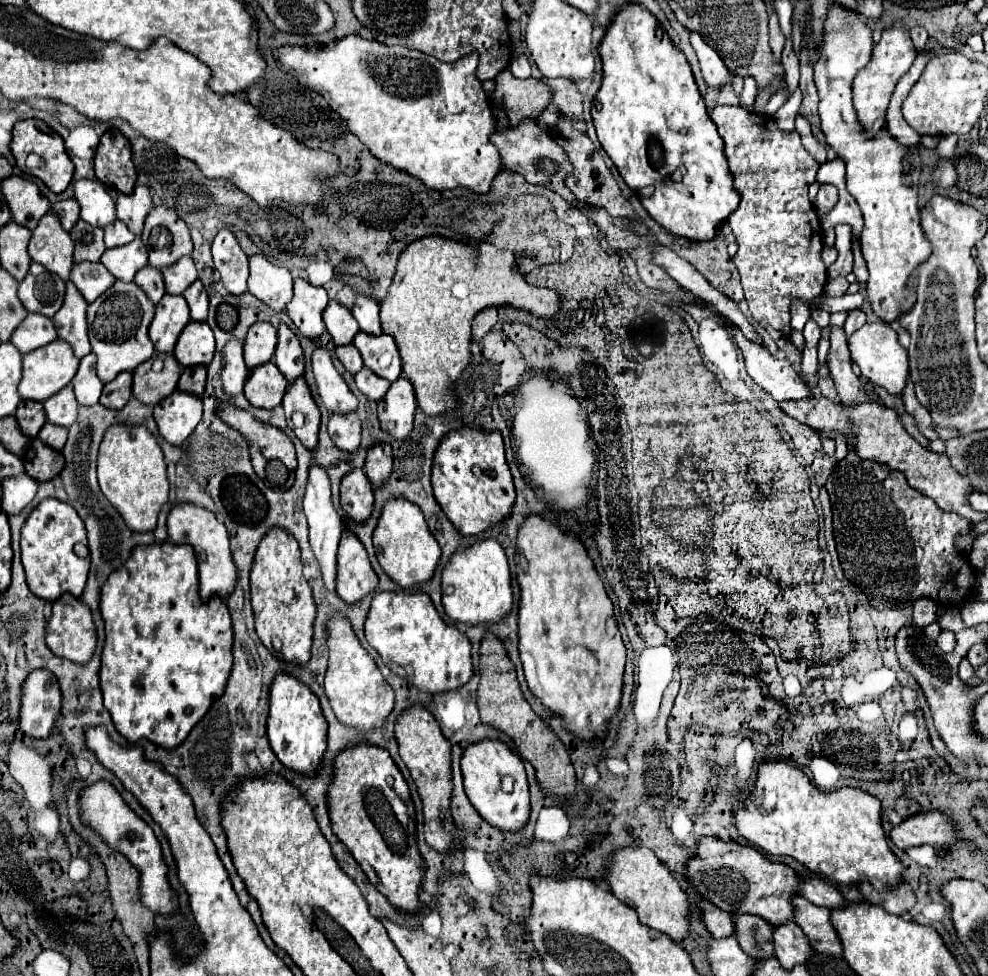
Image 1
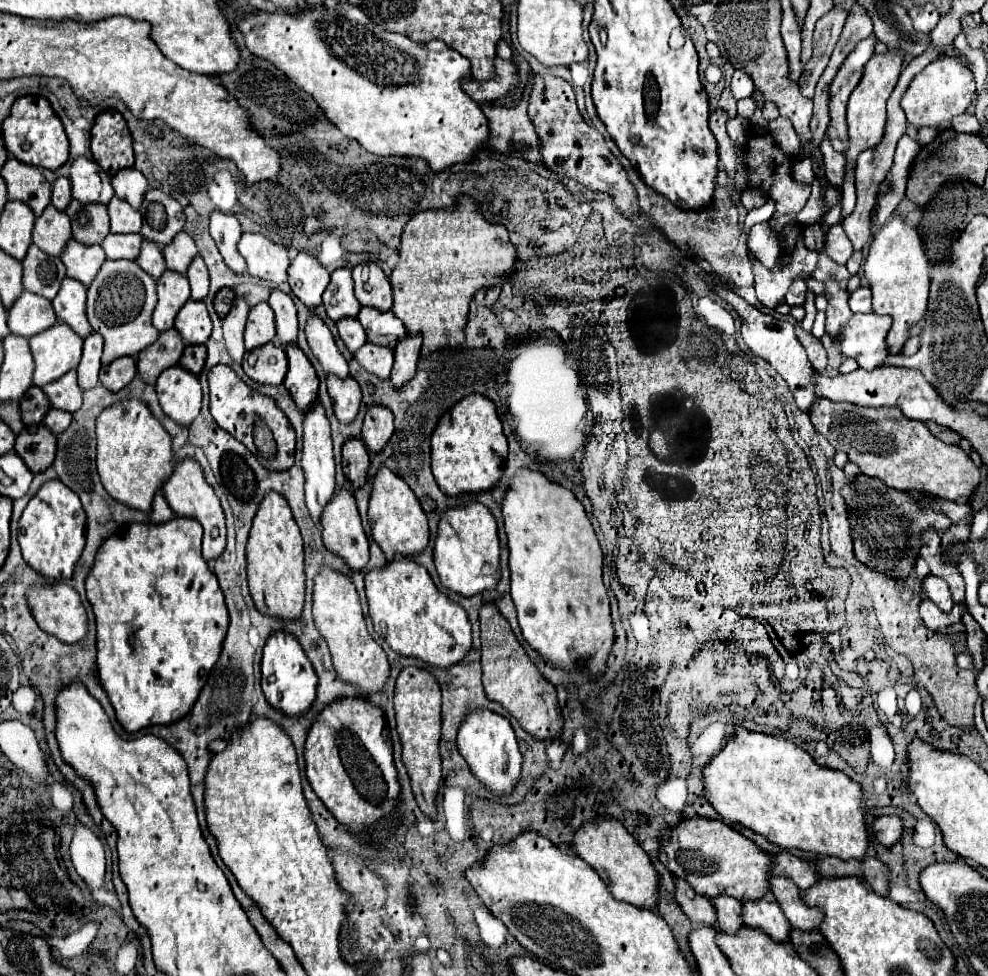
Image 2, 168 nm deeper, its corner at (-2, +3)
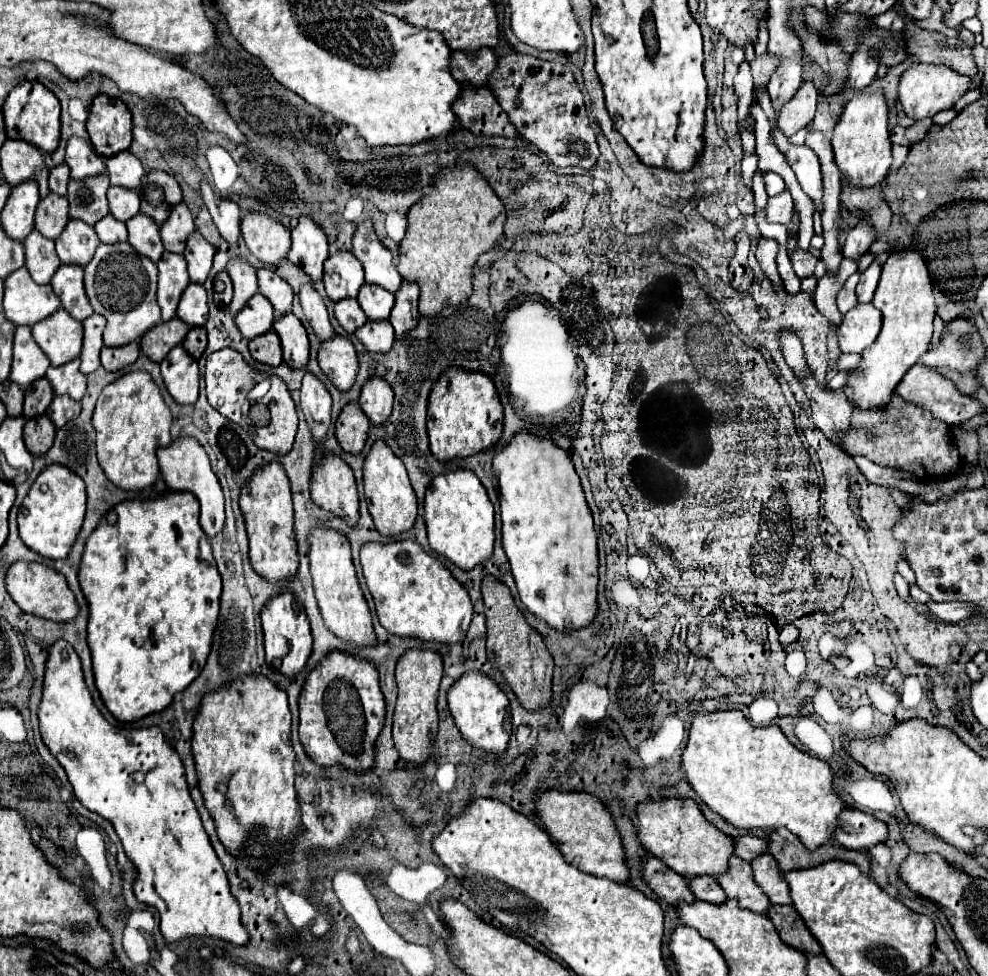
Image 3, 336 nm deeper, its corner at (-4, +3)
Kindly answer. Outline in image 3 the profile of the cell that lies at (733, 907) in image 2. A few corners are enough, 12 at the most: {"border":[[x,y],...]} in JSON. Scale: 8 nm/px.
{"border":[[709,875],[689,879],[701,901],[723,903],[725,891]]}

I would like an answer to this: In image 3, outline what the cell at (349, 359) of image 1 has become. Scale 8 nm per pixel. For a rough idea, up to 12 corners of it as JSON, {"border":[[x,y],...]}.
{"border":[[357,299],[335,303],[335,317],[347,333],[367,321]]}

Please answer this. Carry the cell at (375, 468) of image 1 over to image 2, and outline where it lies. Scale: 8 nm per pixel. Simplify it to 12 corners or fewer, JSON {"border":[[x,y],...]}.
{"border":[[373,405],[361,439],[371,453],[383,451],[393,435],[393,413]]}

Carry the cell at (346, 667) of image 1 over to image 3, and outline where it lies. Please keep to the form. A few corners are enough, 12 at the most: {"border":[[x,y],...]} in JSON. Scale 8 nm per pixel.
{"border":[[341,531],[307,535],[315,597],[327,627],[375,645],[371,613]]}

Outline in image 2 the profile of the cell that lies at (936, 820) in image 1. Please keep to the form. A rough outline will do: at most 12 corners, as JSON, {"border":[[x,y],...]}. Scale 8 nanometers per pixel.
{"border":[[897,815],[877,817],[871,833],[893,847],[903,837],[903,819]]}

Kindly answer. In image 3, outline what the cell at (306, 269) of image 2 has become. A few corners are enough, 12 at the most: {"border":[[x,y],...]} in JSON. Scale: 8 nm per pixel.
{"border":[[311,217],[291,229],[287,259],[311,279],[323,279],[329,245]]}

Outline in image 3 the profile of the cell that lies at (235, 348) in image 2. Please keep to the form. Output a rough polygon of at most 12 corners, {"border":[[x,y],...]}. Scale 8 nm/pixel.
{"border":[[237,255],[227,263],[233,281],[231,317],[251,299],[257,287],[255,267]]}

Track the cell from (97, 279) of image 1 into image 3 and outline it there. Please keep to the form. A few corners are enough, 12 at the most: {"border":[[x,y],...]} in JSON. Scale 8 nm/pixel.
{"border":[[69,219],[55,239],[57,257],[81,267],[99,245],[95,229]]}

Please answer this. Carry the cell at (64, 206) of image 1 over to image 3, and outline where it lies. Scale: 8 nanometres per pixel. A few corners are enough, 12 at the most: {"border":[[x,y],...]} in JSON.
{"border":[[55,165],[49,171],[49,189],[57,195],[67,193],[69,167]]}

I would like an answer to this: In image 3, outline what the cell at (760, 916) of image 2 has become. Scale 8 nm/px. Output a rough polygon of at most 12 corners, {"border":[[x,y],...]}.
{"border":[[731,855],[729,869],[715,877],[739,907],[767,913],[767,895],[751,865]]}

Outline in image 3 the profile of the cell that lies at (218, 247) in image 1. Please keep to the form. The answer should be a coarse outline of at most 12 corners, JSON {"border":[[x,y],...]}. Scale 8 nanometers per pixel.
{"border":[[207,181],[203,197],[221,237],[231,245],[241,235],[239,205],[219,197]]}

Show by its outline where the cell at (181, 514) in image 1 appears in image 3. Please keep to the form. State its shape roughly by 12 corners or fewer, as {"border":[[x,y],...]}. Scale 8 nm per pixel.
{"border":[[193,437],[157,449],[171,491],[201,503],[207,537],[225,523],[223,491]]}

